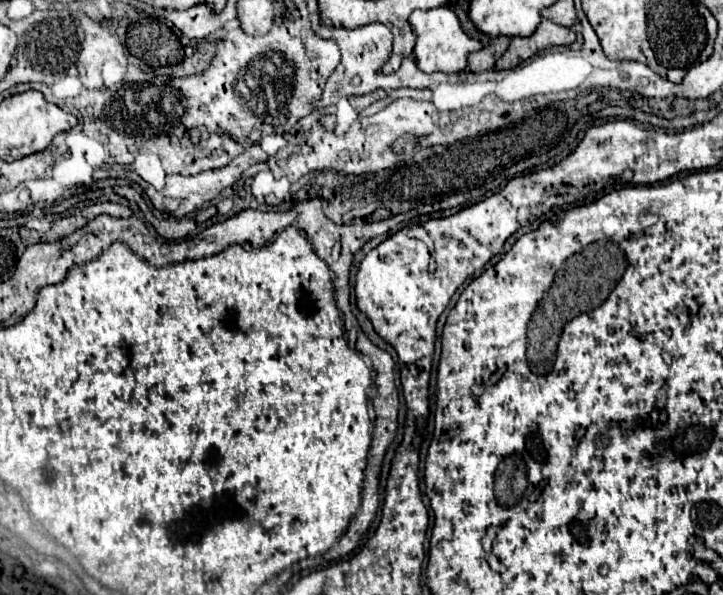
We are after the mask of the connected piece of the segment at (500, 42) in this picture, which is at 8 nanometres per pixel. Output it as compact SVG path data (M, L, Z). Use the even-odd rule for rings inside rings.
M496 36L492 38L492 42L488 46L484 46L478 52L472 52L468 56L468 66L472 72L486 72L492 70L496 60L500 60L500 56L508 50L510 46L510 38L508 36Z

